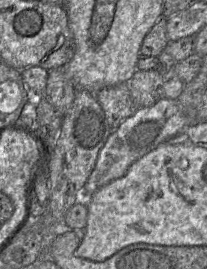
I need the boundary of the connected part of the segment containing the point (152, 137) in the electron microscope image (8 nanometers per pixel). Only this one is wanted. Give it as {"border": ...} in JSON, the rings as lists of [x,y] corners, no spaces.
{"border":[[[162,97],[154,105],[138,108],[113,130],[99,152],[95,167],[83,188],[83,196],[90,196],[111,181],[123,177],[129,167],[167,139],[188,126],[187,118],[177,99]]]}

